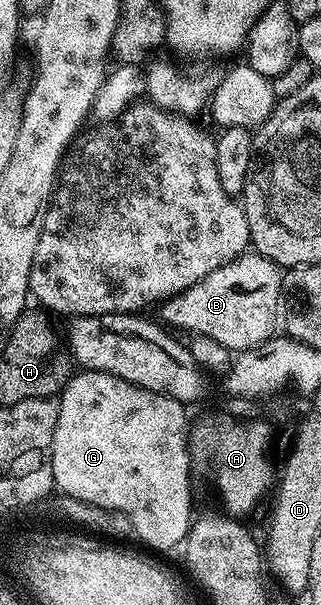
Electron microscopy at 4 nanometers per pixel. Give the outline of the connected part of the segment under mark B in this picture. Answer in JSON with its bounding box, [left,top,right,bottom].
[161,257,283,351]

